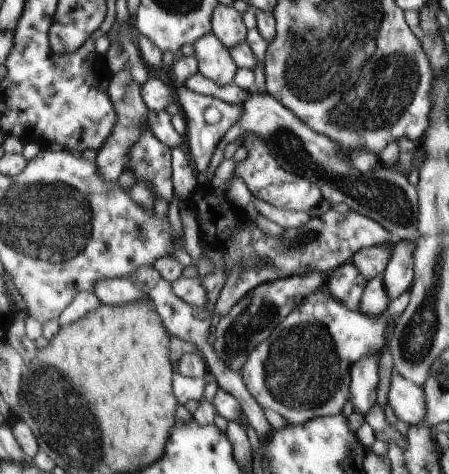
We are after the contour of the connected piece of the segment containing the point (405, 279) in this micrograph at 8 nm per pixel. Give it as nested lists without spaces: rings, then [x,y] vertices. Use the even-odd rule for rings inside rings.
[[[395,240],[391,246],[390,256],[386,267],[382,272],[383,290],[387,294],[387,300],[397,298],[410,287],[413,270],[414,241]]]

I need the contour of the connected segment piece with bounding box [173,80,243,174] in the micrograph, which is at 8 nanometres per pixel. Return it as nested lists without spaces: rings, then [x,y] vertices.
[[[174,81],[173,88],[176,91],[176,97],[180,102],[186,122],[185,139],[186,145],[190,152],[195,174],[207,172],[213,160],[213,154],[219,146],[219,142],[223,140],[223,136],[231,130],[233,124],[243,116],[243,106],[237,104],[229,104],[215,98],[211,95],[203,95],[187,89],[185,82]]]

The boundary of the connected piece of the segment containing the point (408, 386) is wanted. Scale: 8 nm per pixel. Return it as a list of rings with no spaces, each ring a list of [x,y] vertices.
[[[393,372],[389,380],[386,402],[391,406],[396,420],[410,425],[419,424],[425,416],[422,387],[409,382]]]

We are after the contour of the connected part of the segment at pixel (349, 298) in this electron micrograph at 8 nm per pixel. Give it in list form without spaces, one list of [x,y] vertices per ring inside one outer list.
[[[351,262],[334,268],[328,273],[325,281],[325,290],[343,306],[353,312],[359,311],[359,298],[363,294],[367,280]]]

